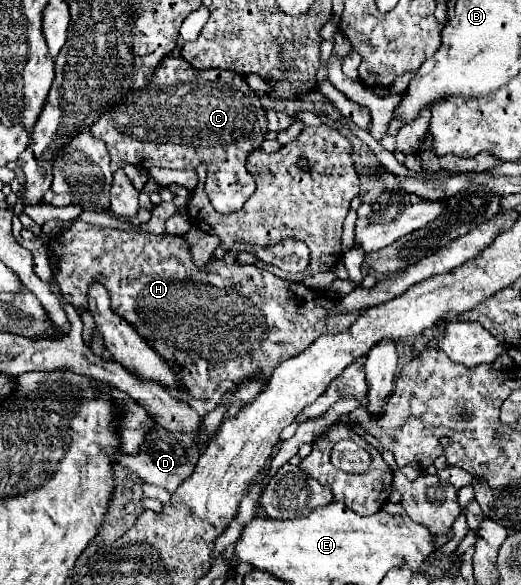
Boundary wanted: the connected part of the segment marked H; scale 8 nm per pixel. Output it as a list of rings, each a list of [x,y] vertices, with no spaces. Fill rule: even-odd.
[[[77,218],[59,236],[49,240],[47,252],[53,280],[61,288],[63,298],[79,314],[87,310],[91,282],[101,282],[111,296],[113,312],[127,320],[165,362],[181,366],[183,384],[197,400],[209,400],[221,382],[241,384],[257,372],[263,372],[267,380],[281,362],[303,352],[315,338],[329,332],[337,334],[353,322],[353,314],[349,318],[341,318],[339,314],[325,316],[333,312],[333,298],[327,298],[323,290],[287,282],[255,264],[227,266],[223,260],[211,256],[203,270],[197,268],[191,258],[191,246],[183,236],[155,236],[145,230],[107,228]]]

